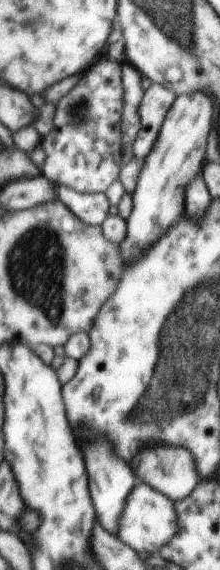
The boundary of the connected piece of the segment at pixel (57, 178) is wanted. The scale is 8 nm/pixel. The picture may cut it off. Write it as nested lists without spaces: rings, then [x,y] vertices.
[[[99,61],[82,74],[78,84],[57,104],[54,124],[41,145],[46,151],[44,175],[57,186],[80,192],[106,192],[123,169],[123,109],[125,88],[122,65]]]

